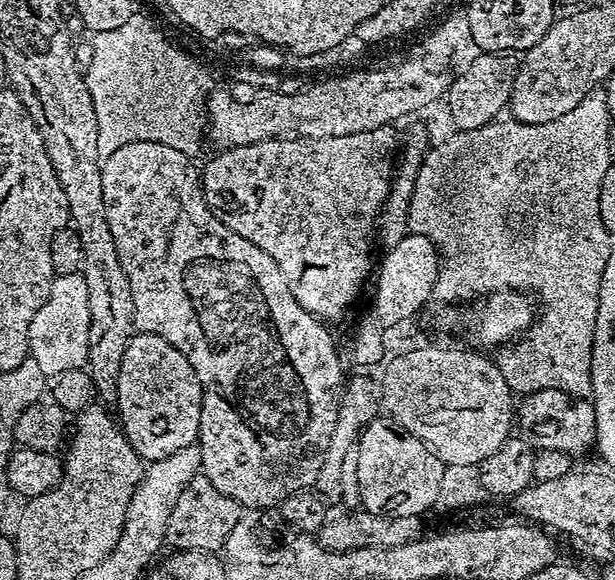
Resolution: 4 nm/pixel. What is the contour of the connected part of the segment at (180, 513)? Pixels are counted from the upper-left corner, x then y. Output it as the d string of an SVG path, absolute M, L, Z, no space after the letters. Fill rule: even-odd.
M198 473L187 485L187 489L179 493L179 501L175 501L171 517L167 517L165 541L177 553L217 553L224 548L231 529L235 529L242 518L241 504L219 493L219 489L215 489L215 485L207 481L204 473Z

